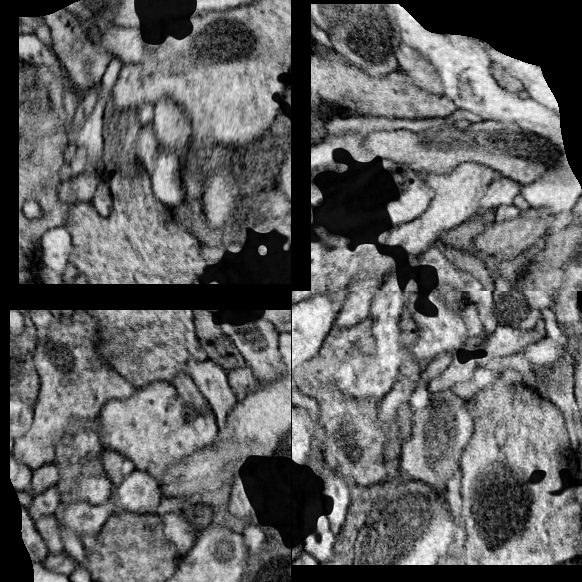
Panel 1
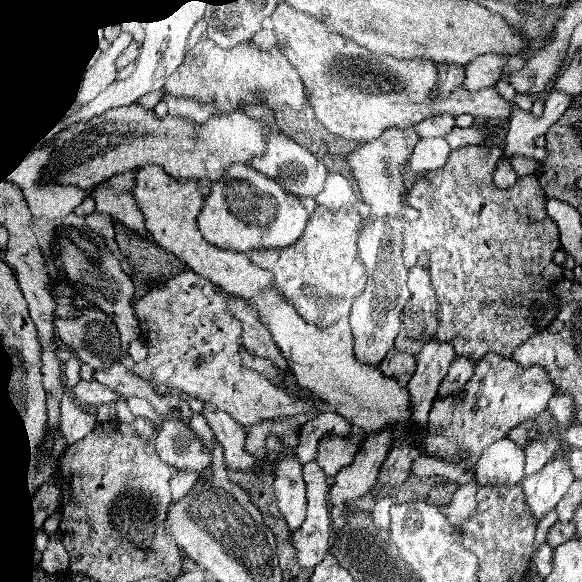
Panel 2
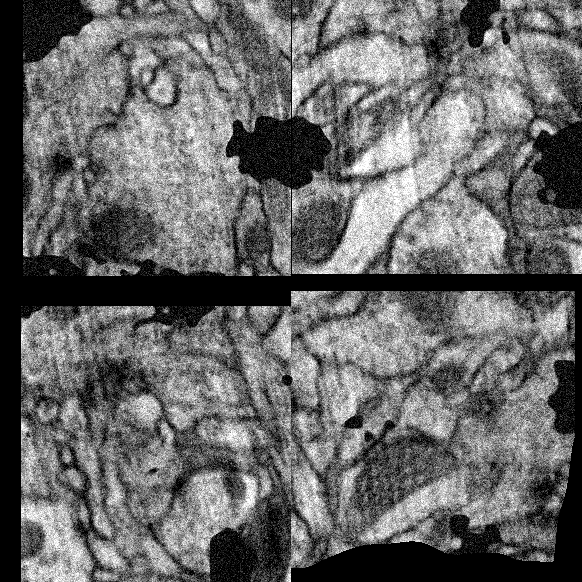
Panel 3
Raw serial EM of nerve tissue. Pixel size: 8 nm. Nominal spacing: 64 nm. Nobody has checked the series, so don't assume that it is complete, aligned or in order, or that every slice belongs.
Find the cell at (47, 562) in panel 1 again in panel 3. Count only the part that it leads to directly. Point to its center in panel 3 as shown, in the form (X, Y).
(72, 478)

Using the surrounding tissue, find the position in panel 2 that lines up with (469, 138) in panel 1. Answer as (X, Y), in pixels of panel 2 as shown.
(154, 130)

